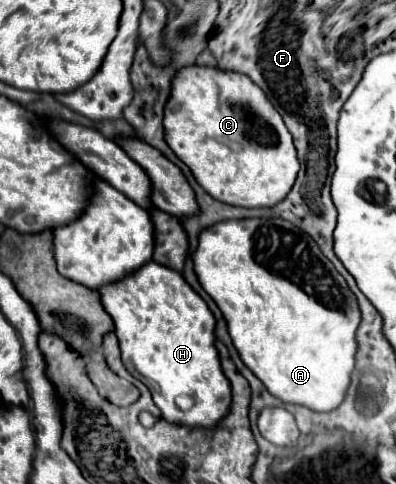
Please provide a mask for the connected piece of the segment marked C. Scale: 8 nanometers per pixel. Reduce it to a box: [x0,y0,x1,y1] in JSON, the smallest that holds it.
[163,64,299,208]

